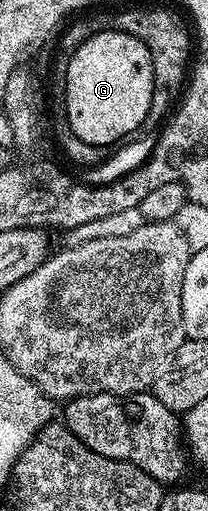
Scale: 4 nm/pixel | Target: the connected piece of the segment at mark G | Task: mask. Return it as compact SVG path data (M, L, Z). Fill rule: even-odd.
M102 31L85 41L67 63L61 92L69 129L89 145L110 148L145 121L153 100L154 73L150 49L137 37L120 31Z

